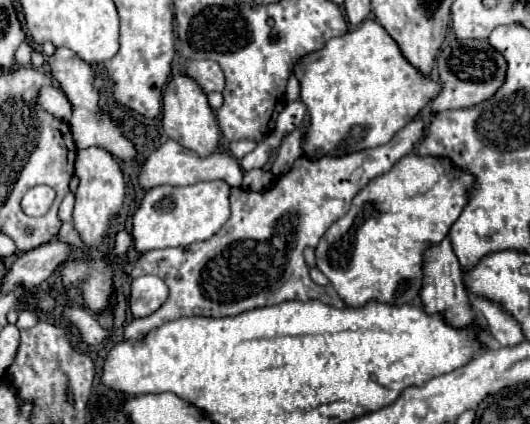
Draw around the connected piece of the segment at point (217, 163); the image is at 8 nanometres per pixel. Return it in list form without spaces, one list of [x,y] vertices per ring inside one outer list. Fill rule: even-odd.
[[[167,139],[163,145],[159,145],[141,165],[139,165],[139,185],[141,189],[149,191],[153,187],[159,185],[171,185],[171,187],[185,187],[197,181],[211,181],[211,179],[221,179],[225,183],[229,183],[231,187],[239,187],[241,179],[243,179],[243,171],[241,165],[235,157],[231,157],[229,153],[225,153],[223,149],[215,151],[213,155],[201,159],[197,157],[193,151],[181,147],[177,141]]]

